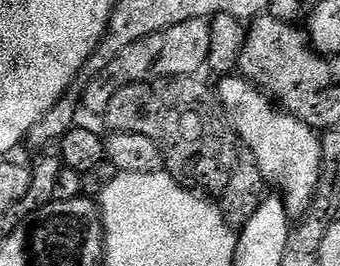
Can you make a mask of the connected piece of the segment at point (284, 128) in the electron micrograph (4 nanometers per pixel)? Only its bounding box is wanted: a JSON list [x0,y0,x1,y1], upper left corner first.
[216,74,322,218]

